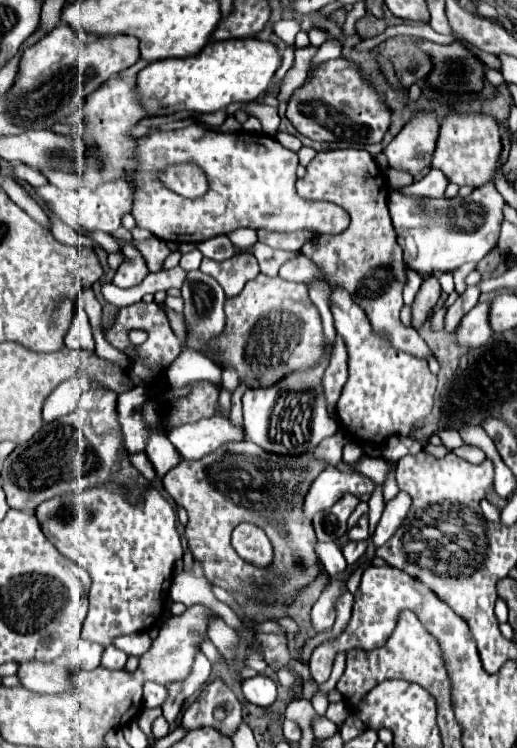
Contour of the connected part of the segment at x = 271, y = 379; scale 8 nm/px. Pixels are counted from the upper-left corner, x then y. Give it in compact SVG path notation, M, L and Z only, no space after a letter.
M258 274L250 282L246 282L244 290L226 300L226 328L218 340L214 340L212 348L216 350L214 362L222 368L234 366L238 370L238 376L242 382L250 386L268 386L278 382L278 378L284 378L286 374L294 370L306 370L312 368L320 354L322 354L322 322L316 306L312 304L308 296L308 288L298 282L282 280L280 276L270 278L266 274Z

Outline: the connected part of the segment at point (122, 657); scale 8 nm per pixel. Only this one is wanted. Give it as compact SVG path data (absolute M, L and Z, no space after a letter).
M108 646L104 650L104 656L102 656L102 666L109 669L122 669L127 660L128 656L123 651L116 650L114 646Z

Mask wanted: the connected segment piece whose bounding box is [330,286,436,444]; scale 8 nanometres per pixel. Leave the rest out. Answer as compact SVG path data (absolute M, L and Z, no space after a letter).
M330 286L330 310L336 330L346 342L350 358L350 376L336 406L340 424L352 434L358 444L380 444L394 434L408 436L414 422L432 412L436 376L428 370L428 362L422 362L412 354L398 352L386 338L376 336L364 310L340 286Z

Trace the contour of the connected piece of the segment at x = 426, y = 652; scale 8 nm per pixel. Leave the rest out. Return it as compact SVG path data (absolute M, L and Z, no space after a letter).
M410 610L400 612L396 628L382 648L374 648L374 650L354 648L348 652L346 670L344 670L342 678L338 680L336 688L344 696L344 702L348 704L348 708L354 710L376 684L380 684L382 680L388 680L388 678L402 678L402 680L408 680L414 684L416 682L434 684L434 690L440 690L440 694L444 694L444 704L448 704L448 710L452 710L450 684L446 680L446 668L442 662L440 646L438 646L436 638L420 624L420 620Z

